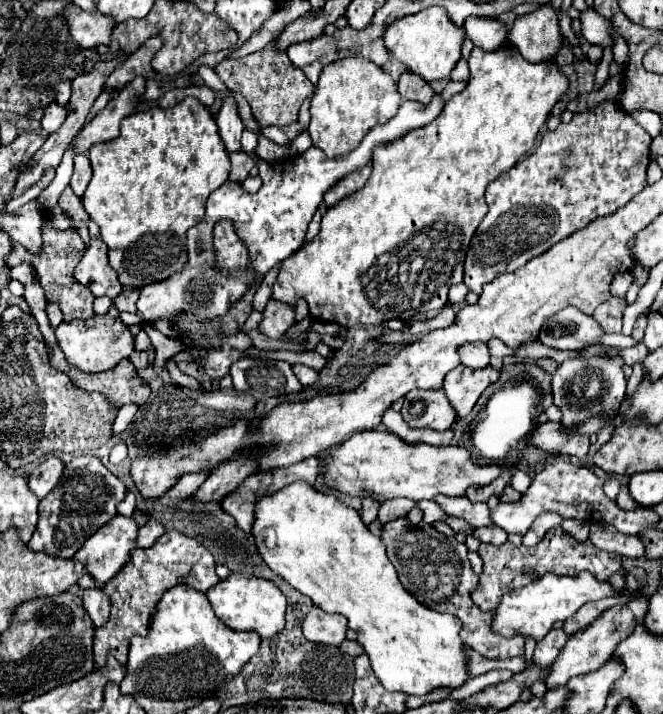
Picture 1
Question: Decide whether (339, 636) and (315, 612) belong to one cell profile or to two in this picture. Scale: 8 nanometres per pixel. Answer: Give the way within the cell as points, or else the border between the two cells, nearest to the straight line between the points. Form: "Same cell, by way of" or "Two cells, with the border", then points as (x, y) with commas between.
Same cell, by way of (317, 611)

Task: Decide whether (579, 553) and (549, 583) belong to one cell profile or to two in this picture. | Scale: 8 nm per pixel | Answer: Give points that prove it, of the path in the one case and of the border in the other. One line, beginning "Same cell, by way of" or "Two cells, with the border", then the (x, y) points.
Two cells, with the border (495, 611), (507, 593), (530, 585), (547, 573), (575, 576), (580, 572), (588, 571), (594, 574), (598, 580), (608, 580)

